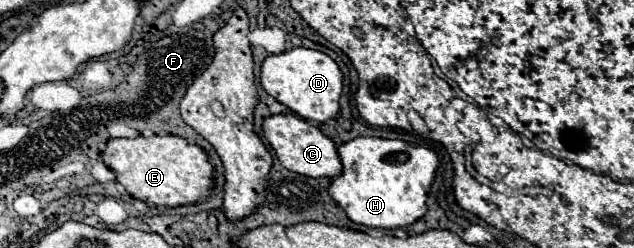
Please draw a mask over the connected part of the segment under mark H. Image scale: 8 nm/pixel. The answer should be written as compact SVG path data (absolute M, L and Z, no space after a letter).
M354 138L338 148L340 160L342 160L342 174L336 176L328 188L328 194L344 208L348 218L356 224L368 226L368 228L406 228L420 220L426 212L426 200L428 192L434 184L436 170L440 166L438 154L432 148L426 146L414 146L404 140L386 140L386 138Z

